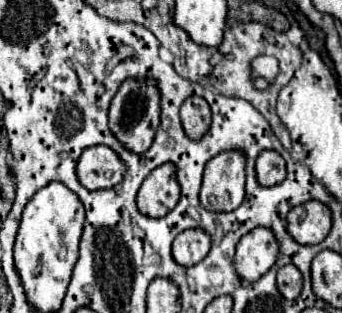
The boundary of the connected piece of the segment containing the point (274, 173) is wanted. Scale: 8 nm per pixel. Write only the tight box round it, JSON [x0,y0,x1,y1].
[257,151,287,187]

